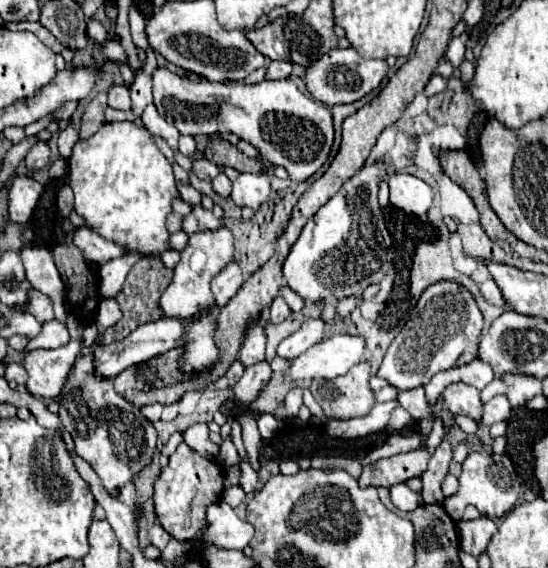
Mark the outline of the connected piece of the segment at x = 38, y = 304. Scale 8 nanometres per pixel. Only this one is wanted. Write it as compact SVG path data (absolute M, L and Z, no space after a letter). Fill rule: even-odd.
M31 291L31 303L29 303L27 311L39 323L45 323L45 321L51 321L53 319L53 303L51 303L51 299L47 295L43 295L39 291Z

